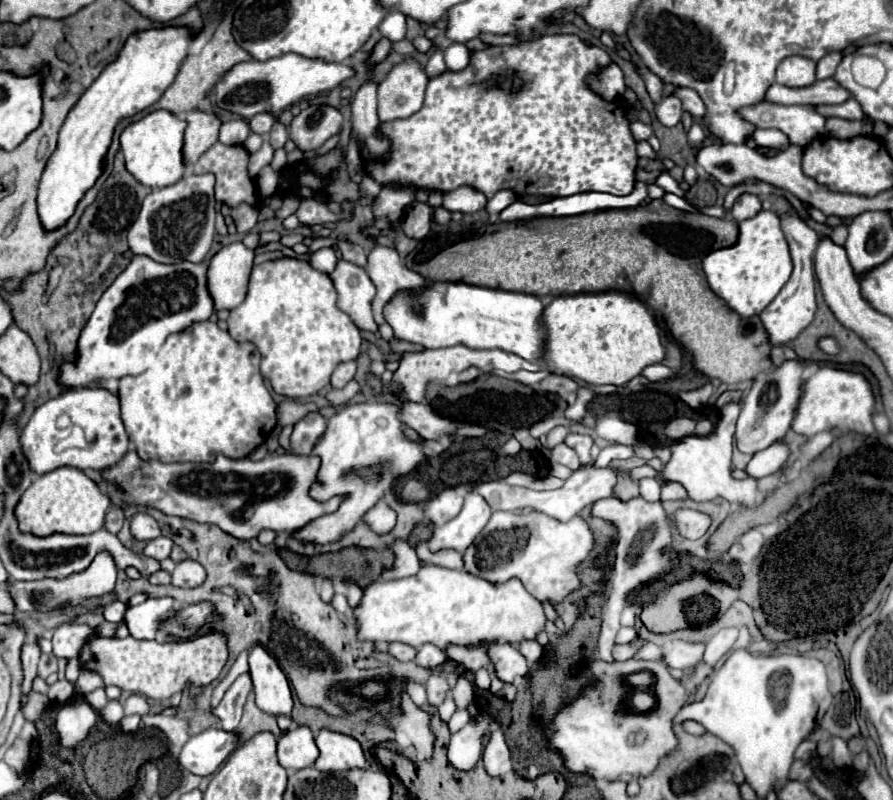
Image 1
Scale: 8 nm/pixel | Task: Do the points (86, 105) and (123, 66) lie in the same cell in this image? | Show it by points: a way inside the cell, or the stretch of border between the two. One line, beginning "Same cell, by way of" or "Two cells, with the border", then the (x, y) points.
Same cell, by way of (92, 92)

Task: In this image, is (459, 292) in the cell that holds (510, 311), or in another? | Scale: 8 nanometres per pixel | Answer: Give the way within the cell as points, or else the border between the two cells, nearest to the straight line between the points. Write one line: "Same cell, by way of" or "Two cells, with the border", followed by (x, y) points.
Same cell, by way of (485, 304)

